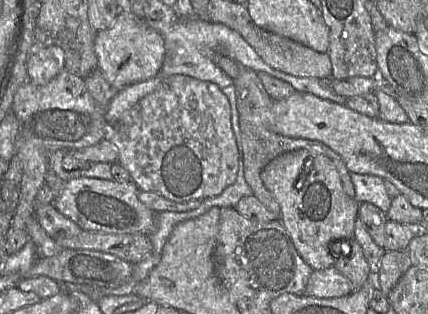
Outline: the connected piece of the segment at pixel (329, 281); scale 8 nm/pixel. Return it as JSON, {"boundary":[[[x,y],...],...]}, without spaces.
{"boundary":[[[334,266],[324,270],[313,270],[305,290],[305,295],[316,298],[339,298],[353,292],[351,282]]]}

